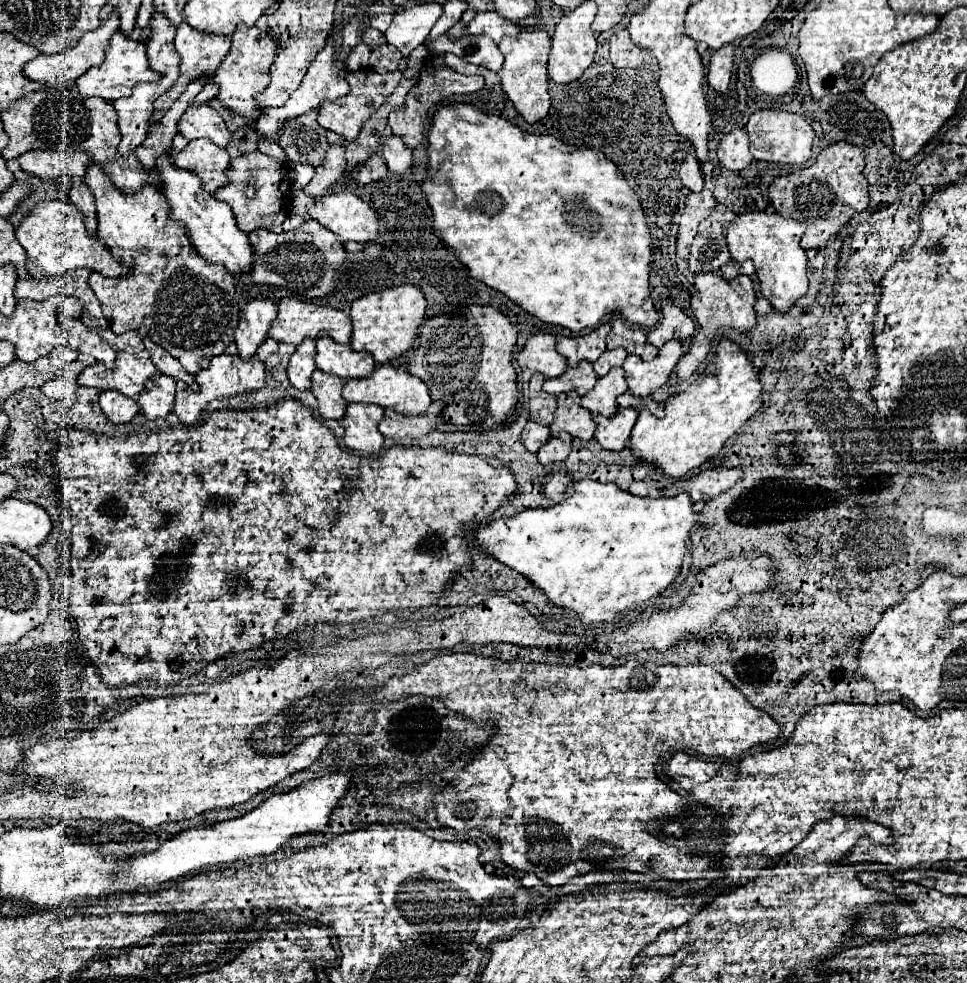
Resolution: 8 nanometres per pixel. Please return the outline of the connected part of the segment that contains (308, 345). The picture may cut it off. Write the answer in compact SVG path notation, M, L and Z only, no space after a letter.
M304 339L296 351L292 353L290 357L290 363L288 363L288 369L286 369L286 375L288 375L288 381L294 389L308 389L308 379L312 375L312 371L316 369L314 365L314 357L316 357L316 345L314 345L314 339Z

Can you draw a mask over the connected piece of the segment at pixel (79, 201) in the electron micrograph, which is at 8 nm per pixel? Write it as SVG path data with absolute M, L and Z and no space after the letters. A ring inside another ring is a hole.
M84 183L80 185L74 185L74 189L70 191L70 201L80 207L80 213L86 215L86 227L88 227L88 233L94 235L96 231L96 205L94 205L94 199L90 195L90 191L86 189Z

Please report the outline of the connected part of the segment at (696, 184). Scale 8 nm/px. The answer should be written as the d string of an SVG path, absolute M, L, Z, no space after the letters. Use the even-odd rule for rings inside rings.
M694 153L686 155L682 161L682 169L680 169L680 179L682 183L690 189L690 191L702 191L704 187L704 177L700 171L700 163L696 159Z

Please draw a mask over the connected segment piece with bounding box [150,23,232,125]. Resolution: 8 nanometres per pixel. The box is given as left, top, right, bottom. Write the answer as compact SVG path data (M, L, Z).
M182 23L180 27L178 27L178 31L176 31L176 51L182 55L182 63L180 63L180 77L178 77L178 81L176 81L176 87L172 87L172 91L168 91L168 93L164 93L160 99L156 99L156 103L154 103L154 113L152 113L152 117L150 117L150 125L154 125L154 123L158 123L160 119L162 119L162 115L170 109L170 105L184 93L184 89L186 89L186 85L188 83L192 83L192 81L196 81L196 79L200 79L200 77L204 77L204 87L202 87L202 91L194 97L194 103L192 105L196 105L196 107L200 107L200 105L208 105L212 99L216 99L216 83L212 81L212 77L214 77L214 73L216 73L216 69L218 69L218 65L222 63L222 59L228 55L228 51L230 51L230 39L228 37L224 37L224 35L220 35L220 37L214 37L214 35L200 35L200 31L192 31L192 27L188 27L188 23Z

